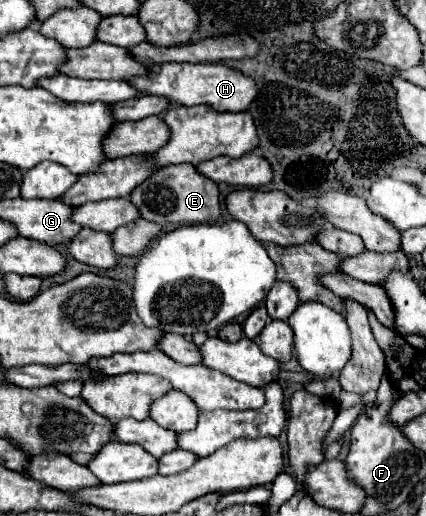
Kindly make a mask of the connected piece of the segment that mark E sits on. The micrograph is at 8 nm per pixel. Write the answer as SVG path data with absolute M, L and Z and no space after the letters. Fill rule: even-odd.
M176 164L156 170L148 180L136 186L130 198L138 206L144 220L152 220L158 224L204 224L216 222L222 214L218 184L210 178L204 178L204 174L200 174L192 164Z

